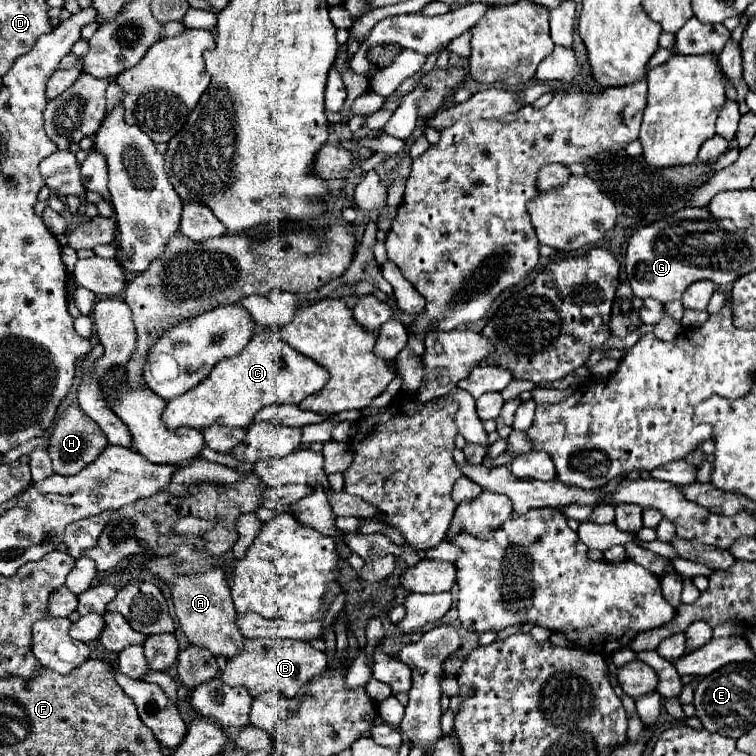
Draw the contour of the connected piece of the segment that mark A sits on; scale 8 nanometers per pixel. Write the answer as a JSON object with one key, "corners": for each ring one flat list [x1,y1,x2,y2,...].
{"corners":[[218,563,212,571,204,571,200,575,176,577,172,585,172,603,182,631,192,645,206,647,212,655,224,655,226,659,234,657,242,649,244,637,234,623,236,609,226,583,226,563]]}

